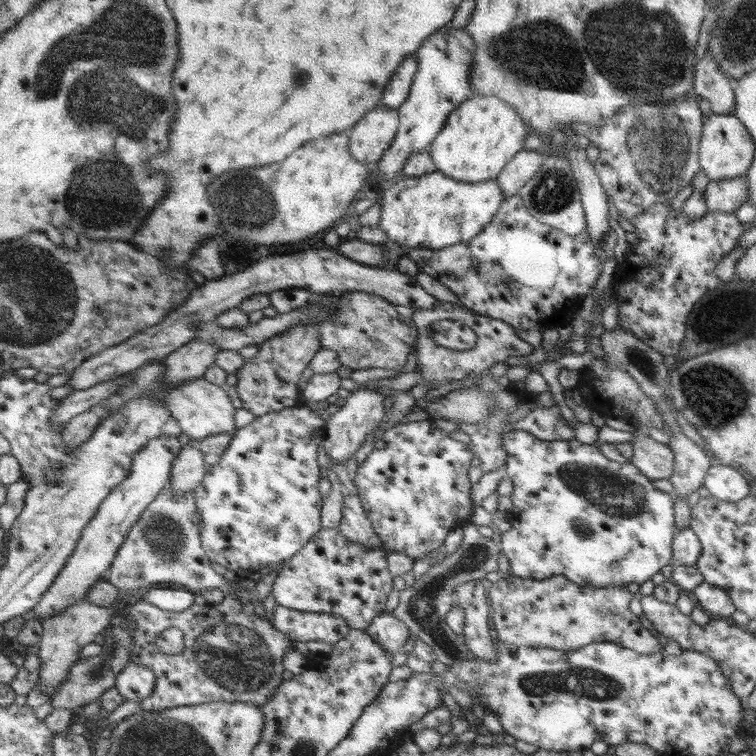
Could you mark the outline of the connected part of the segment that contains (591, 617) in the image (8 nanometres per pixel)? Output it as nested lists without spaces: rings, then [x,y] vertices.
[[[506,574],[492,584],[488,596],[490,605],[493,607],[492,618],[496,639],[515,644],[517,647],[529,646],[572,651],[592,642],[612,641],[613,644],[641,654],[651,654],[663,649],[656,635],[651,635],[647,629],[643,628],[638,617],[629,611],[627,605],[634,596],[624,586],[580,587],[563,575],[553,575],[548,579],[532,579]]]

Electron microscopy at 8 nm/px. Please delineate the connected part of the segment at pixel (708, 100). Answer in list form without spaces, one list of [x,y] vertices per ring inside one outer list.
[[[704,52],[692,73],[692,96],[703,116],[731,115],[734,108],[734,80],[718,68],[710,52]]]

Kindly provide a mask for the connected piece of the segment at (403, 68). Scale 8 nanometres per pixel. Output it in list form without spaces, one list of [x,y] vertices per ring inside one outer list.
[[[415,56],[406,59],[385,87],[382,105],[398,110],[409,98],[417,72],[418,62]]]

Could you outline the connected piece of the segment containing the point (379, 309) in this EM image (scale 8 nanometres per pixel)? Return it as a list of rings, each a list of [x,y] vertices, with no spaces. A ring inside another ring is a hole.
[[[347,291],[339,307],[333,301],[325,301],[325,306],[333,310],[334,316],[316,324],[321,346],[337,353],[341,364],[352,371],[363,368],[400,370],[407,364],[417,339],[421,338],[419,328],[412,318],[401,316],[392,301],[385,300],[377,293]]]

